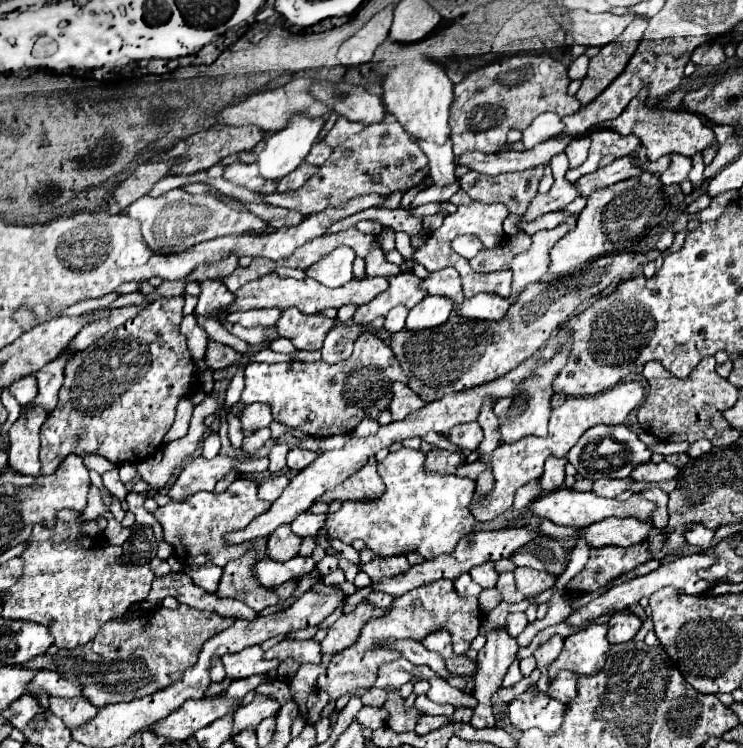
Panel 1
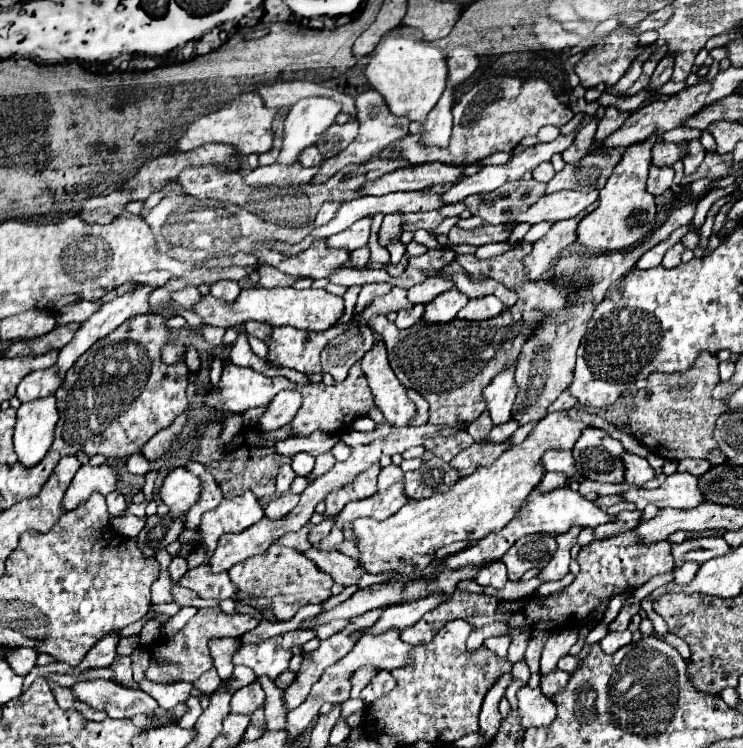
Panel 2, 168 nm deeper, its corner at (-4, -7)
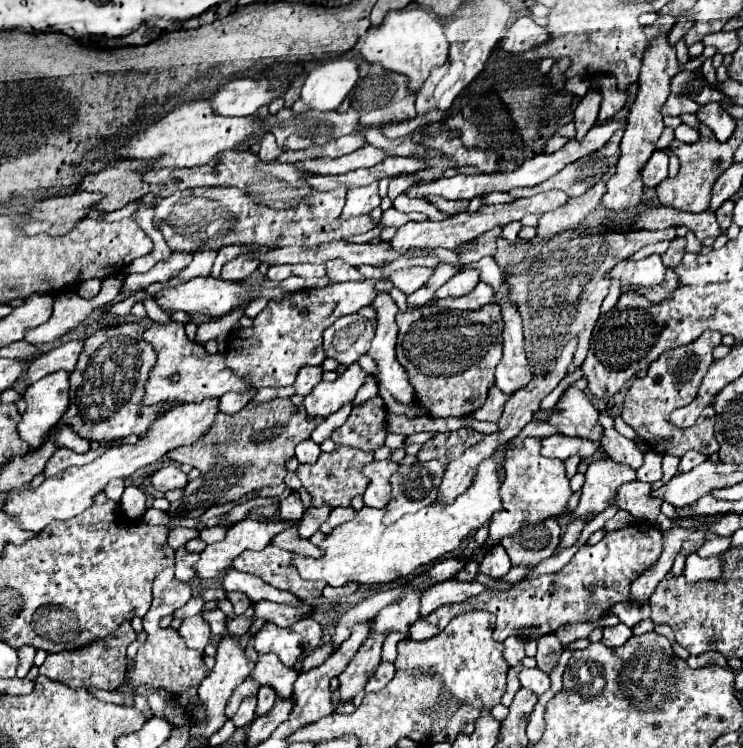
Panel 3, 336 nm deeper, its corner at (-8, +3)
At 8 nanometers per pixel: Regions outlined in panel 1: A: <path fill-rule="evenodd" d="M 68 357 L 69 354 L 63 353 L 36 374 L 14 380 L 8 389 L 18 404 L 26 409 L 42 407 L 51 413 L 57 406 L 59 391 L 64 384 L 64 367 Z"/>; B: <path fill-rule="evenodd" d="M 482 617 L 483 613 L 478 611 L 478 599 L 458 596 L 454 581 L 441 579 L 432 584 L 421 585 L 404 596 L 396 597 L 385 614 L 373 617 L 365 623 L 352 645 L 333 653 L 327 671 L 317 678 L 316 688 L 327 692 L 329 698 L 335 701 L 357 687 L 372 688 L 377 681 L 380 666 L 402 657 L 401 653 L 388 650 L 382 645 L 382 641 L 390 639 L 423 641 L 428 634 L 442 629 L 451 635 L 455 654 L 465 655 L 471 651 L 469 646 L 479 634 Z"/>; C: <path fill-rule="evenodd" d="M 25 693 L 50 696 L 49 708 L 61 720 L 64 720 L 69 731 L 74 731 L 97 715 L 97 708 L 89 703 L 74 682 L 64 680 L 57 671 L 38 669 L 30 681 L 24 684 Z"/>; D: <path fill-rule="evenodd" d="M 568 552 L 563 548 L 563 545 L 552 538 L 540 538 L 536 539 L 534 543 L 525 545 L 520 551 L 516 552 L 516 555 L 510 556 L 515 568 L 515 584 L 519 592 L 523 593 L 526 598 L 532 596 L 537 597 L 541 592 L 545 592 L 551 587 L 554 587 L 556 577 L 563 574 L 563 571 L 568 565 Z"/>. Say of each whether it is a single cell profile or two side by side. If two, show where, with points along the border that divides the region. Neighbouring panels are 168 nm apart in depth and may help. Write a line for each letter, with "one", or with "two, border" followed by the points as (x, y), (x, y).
A: two, border (34, 374), (37, 383), (37, 393), (32, 401), (24, 407)
B: one
C: two, border (82, 695), (65, 696), (63, 698), (61, 696), (50, 697)
D: two, border (517, 567), (526, 566), (537, 570), (544, 570), (556, 576)

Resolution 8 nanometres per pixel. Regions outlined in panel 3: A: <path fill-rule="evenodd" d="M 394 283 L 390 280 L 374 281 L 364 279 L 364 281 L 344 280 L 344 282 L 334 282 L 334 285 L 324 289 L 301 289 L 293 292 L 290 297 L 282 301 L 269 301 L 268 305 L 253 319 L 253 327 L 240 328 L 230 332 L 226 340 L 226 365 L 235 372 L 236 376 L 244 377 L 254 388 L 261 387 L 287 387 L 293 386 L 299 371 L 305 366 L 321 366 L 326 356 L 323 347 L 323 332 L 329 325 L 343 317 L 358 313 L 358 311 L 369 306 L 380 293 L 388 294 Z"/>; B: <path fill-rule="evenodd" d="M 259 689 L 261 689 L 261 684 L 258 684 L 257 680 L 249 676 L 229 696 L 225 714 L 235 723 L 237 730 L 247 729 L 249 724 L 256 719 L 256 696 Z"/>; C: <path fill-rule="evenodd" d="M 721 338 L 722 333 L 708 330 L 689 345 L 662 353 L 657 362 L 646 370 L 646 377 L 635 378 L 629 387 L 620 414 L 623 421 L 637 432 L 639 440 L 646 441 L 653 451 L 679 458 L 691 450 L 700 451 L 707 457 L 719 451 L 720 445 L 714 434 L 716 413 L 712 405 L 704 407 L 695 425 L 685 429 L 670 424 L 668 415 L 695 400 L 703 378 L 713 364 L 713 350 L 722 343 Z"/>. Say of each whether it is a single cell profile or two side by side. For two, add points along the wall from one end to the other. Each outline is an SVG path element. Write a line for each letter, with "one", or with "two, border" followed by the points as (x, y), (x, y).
A: one
B: two, border (255, 696), (247, 696), (229, 717)
C: one

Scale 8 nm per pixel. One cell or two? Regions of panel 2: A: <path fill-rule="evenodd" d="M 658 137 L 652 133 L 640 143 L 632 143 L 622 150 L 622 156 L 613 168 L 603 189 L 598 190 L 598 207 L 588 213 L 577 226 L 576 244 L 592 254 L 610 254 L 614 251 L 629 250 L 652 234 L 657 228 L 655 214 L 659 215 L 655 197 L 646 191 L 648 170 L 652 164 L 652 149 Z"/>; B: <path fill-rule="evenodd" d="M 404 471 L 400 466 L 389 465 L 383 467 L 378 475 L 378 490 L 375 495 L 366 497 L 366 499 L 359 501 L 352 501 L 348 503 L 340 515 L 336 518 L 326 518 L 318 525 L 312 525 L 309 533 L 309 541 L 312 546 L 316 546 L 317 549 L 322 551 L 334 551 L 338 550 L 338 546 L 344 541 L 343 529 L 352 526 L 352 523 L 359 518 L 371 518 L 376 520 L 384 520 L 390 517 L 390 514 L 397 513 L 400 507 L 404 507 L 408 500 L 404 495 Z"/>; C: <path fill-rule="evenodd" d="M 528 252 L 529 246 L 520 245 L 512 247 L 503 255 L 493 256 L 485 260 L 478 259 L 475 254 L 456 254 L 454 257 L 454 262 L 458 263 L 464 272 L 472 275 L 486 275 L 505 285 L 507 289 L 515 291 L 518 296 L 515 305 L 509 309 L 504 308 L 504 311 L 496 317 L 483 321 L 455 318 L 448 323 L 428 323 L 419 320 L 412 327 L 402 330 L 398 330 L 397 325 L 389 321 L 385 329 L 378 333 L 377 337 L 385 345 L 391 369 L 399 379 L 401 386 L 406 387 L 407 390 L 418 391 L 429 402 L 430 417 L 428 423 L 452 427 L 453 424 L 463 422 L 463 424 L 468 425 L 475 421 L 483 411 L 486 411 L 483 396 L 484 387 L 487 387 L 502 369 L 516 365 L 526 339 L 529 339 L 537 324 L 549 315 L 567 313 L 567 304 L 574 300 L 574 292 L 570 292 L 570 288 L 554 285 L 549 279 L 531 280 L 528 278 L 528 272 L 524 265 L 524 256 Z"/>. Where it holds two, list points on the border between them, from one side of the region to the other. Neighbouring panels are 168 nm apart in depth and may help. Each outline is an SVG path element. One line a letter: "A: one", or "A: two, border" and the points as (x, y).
A: one
B: two, border (335, 518), (330, 533), (315, 545)
C: one

